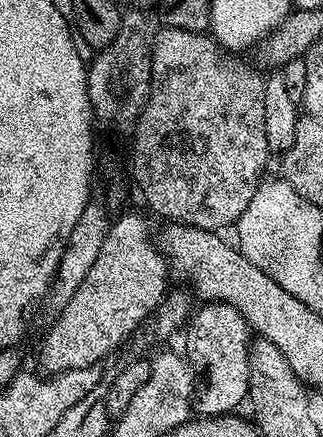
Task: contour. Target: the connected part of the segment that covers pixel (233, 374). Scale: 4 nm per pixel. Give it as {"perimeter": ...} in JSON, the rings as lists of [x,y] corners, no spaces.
{"perimeter":[[[208,301],[188,321],[184,336],[186,357],[204,372],[196,387],[196,409],[200,415],[212,418],[232,413],[249,395],[251,329],[238,310],[225,301]]]}

